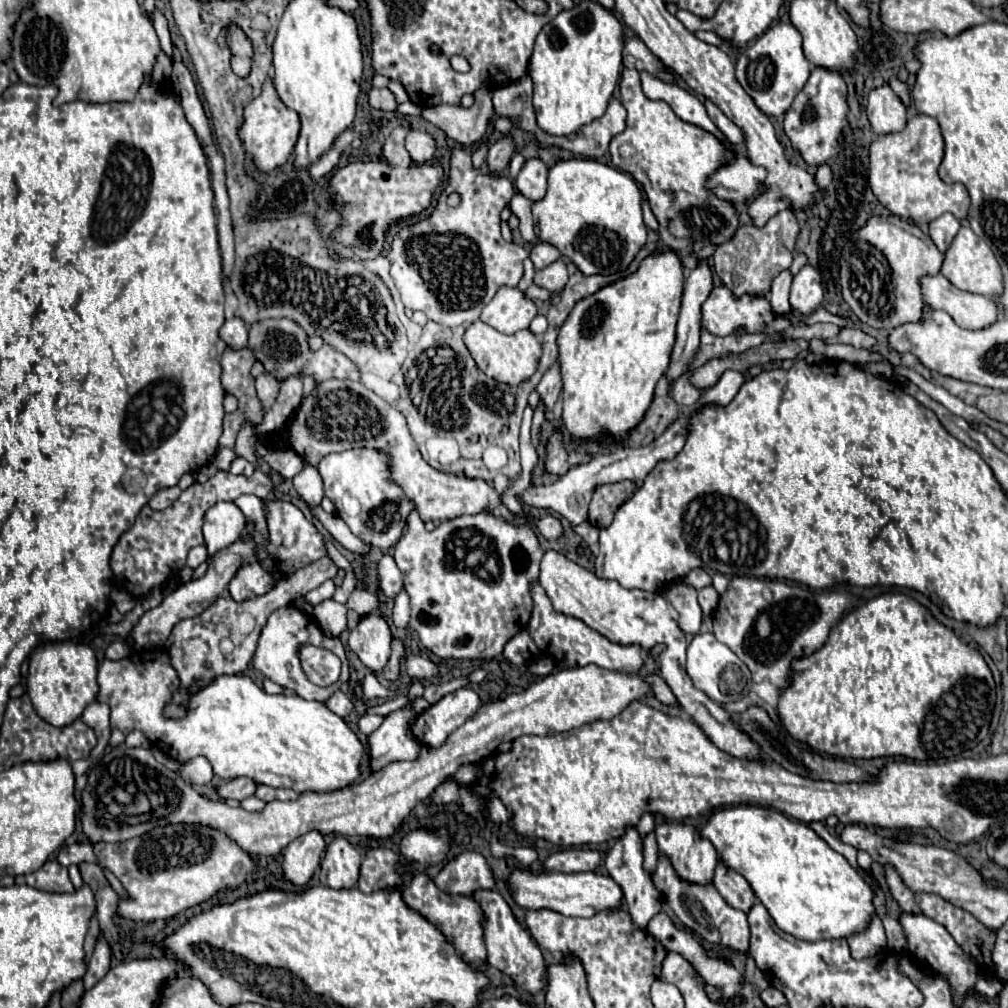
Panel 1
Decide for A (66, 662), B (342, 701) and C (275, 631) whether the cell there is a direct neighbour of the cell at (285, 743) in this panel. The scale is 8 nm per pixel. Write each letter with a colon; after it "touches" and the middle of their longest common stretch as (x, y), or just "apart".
A: touches (96, 680)
B: touches (334, 712)
C: touches (308, 700)

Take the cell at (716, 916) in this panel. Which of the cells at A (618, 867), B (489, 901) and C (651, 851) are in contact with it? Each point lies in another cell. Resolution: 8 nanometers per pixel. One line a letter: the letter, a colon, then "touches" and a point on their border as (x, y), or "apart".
A: touches (657, 889)
B: apart
C: touches (656, 864)

